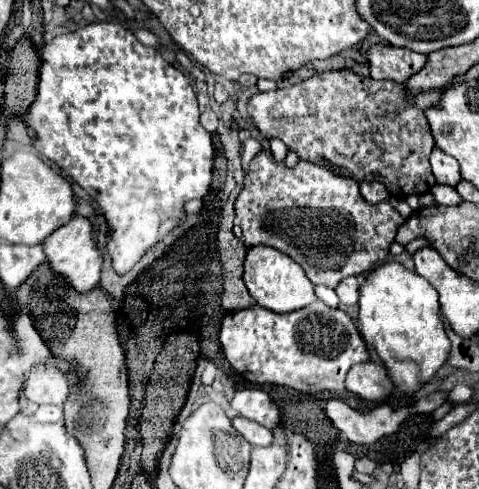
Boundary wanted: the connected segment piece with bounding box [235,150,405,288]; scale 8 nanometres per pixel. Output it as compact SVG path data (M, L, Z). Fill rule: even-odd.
M261 150L251 160L247 178L251 184L245 186L235 200L235 214L243 228L243 244L247 248L263 244L285 252L303 266L307 278L315 286L323 284L335 288L343 278L367 274L371 268L375 268L375 264L385 262L397 228L405 222L405 218L401 218L389 202L379 202L375 206L367 204L359 196L357 180L329 174L327 168L311 164L309 160L299 160L295 168L287 168L285 162L277 162L273 158L271 150Z

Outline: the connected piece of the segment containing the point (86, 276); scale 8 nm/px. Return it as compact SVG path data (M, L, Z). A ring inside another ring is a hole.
M73 216L73 220L69 224L61 226L59 230L55 230L43 242L43 246L45 246L45 254L47 254L51 268L55 272L59 272L61 276L65 276L77 292L91 290L99 284L99 276L101 276L101 268L103 268L103 254L101 254L97 242L93 240L93 226L89 220Z

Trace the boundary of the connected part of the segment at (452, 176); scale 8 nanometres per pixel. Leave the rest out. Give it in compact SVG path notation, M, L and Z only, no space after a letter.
M433 148L431 168L433 168L433 174L435 174L435 182L437 182L437 184L457 186L457 184L461 182L459 164L457 164L451 156L447 156L445 152L441 152L439 148Z

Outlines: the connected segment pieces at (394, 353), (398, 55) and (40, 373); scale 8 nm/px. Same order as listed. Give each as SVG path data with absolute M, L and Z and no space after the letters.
M399 262L371 270L359 286L359 330L387 366L387 374L403 392L419 390L449 358L451 342L439 316L437 290Z
M371 46L369 68L373 80L391 80L403 84L425 66L427 56L413 52L409 48L393 46Z
M47 366L31 370L31 376L25 384L25 398L29 402L35 402L37 406L41 404L63 406L67 396L69 396L69 384L61 372L55 372L55 368Z

